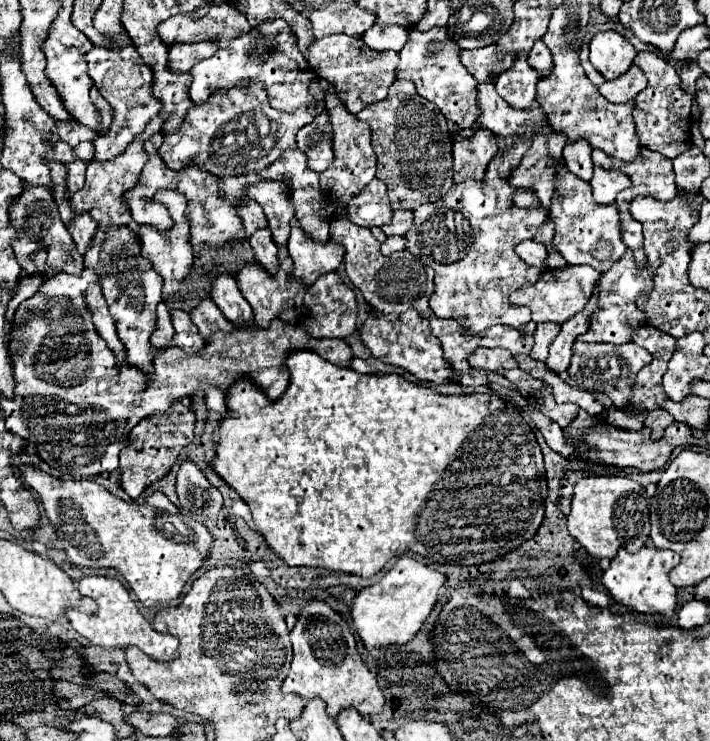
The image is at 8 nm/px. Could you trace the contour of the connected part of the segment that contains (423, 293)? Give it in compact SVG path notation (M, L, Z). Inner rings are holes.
M338 217L336 221L330 221L330 239L344 247L344 265L346 275L352 281L356 289L362 291L366 303L370 303L378 313L404 313L408 309L416 309L420 317L434 319L428 299L432 295L432 269L422 265L418 257L414 257L408 251L400 251L396 255L384 257L380 253L380 243L372 237L368 227L358 227L350 223L348 219ZM384 265L386 267L380 267Z

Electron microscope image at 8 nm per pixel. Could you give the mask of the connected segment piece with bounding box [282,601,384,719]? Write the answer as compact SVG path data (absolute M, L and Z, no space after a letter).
M310 601L298 615L296 627L290 631L294 647L294 659L290 673L282 683L282 693L296 693L306 701L322 697L326 713L336 719L342 709L354 707L362 717L380 713L384 707L384 695L376 683L376 677L366 669L360 659L356 639L344 619L330 609L324 601Z

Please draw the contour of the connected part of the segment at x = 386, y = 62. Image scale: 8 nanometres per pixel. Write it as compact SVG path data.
M328 35L312 41L306 59L318 77L326 79L336 87L340 103L344 103L344 107L350 113L360 113L362 107L370 103L378 103L386 97L388 87L396 81L394 71L399 63L398 53L372 51L358 37L348 37L348 35Z

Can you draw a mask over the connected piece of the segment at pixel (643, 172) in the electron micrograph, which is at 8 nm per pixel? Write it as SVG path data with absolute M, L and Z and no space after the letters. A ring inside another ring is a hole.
M594 149L592 163L594 163L594 167L618 169L618 171L626 173L636 187L642 187L650 195L656 195L656 199L670 201L672 197L676 197L672 161L656 151L640 149L638 157L632 163L624 163L620 159L608 157L600 149Z

